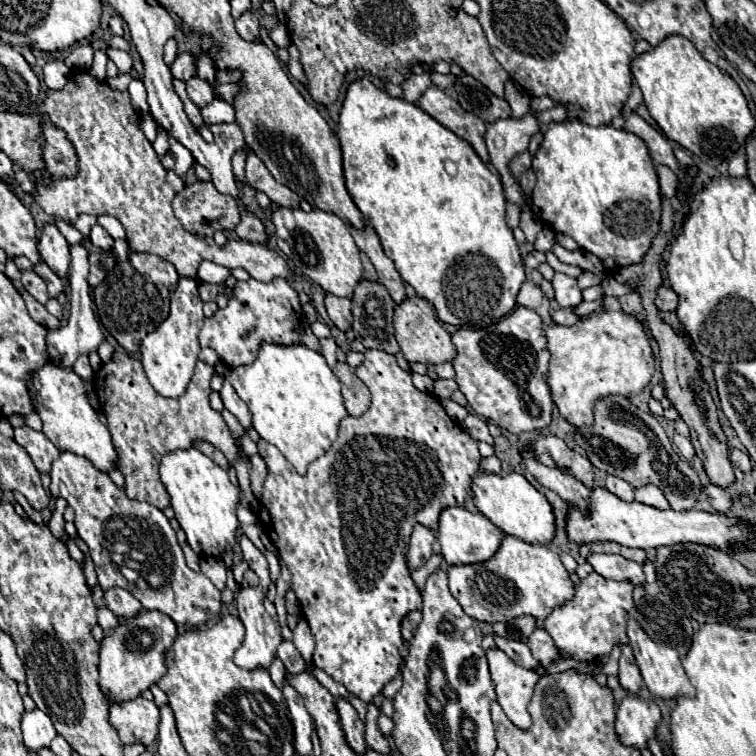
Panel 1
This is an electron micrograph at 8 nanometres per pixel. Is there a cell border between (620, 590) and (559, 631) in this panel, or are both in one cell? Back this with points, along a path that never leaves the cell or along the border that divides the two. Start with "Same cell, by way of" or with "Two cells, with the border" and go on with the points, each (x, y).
Same cell, by way of (611, 595), (606, 607), (565, 624)

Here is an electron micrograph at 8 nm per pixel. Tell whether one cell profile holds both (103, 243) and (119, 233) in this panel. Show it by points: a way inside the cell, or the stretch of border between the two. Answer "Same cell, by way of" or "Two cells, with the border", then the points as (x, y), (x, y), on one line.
Two cells, with the border (97, 222), (100, 225), (102, 225), (102, 227), (104, 227), (104, 229), (106, 229), (106, 231), (108, 231), (108, 233), (115, 240)

